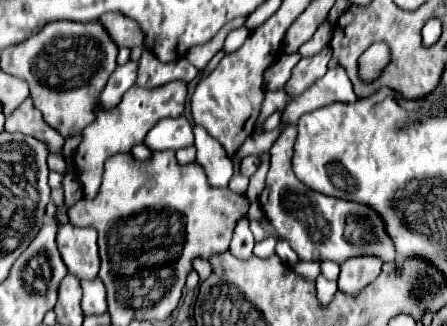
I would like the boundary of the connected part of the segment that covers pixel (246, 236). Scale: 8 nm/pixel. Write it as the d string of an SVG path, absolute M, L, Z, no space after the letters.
M247 218L239 220L235 232L233 232L233 240L231 240L231 254L239 260L247 260L253 254L253 246L255 246L255 238L249 230L249 222Z

